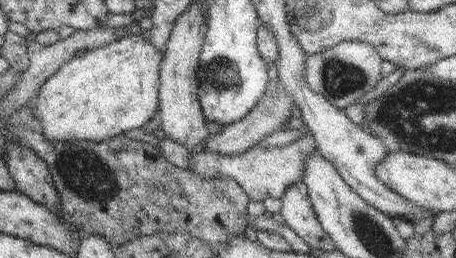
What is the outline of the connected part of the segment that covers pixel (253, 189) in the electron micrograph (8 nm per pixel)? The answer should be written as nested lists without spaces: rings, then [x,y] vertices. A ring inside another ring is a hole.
[[[308,131],[296,142],[288,146],[260,146],[256,145],[250,150],[226,156],[211,150],[198,150],[189,155],[189,169],[202,178],[232,178],[249,196],[249,200],[263,201],[265,198],[282,198],[285,190],[295,182],[303,180],[305,156],[316,149],[315,139]]]

